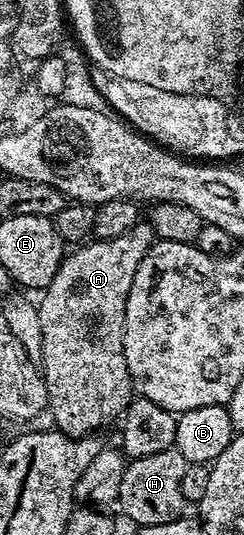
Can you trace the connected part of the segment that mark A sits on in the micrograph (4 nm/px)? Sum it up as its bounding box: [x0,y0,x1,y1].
[37,221,155,438]

